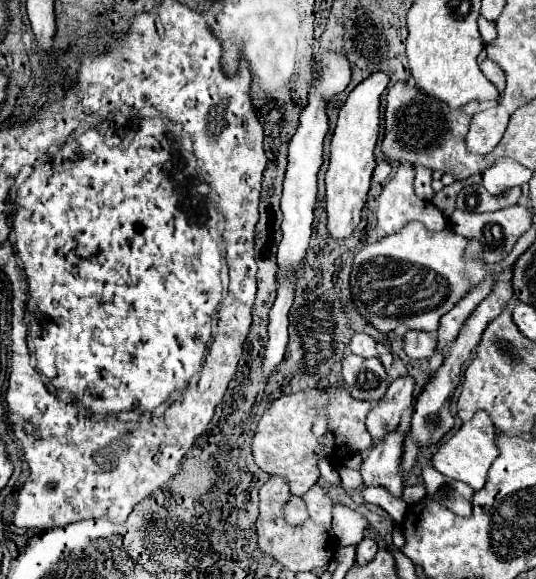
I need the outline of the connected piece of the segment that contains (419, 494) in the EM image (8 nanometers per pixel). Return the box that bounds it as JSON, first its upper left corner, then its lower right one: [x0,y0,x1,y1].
[402,485,426,503]

